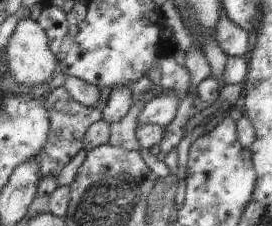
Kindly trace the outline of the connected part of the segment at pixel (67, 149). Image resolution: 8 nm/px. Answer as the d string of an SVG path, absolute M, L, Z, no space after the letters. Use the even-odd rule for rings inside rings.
M63 85L55 88L47 97L46 106L50 111L52 121L52 130L45 151L42 153L40 160L42 161L41 171L44 175L53 175L57 179L61 175L61 171L79 155L79 151L84 147L84 141L89 128L104 116L97 108L83 105L76 100L71 92Z

